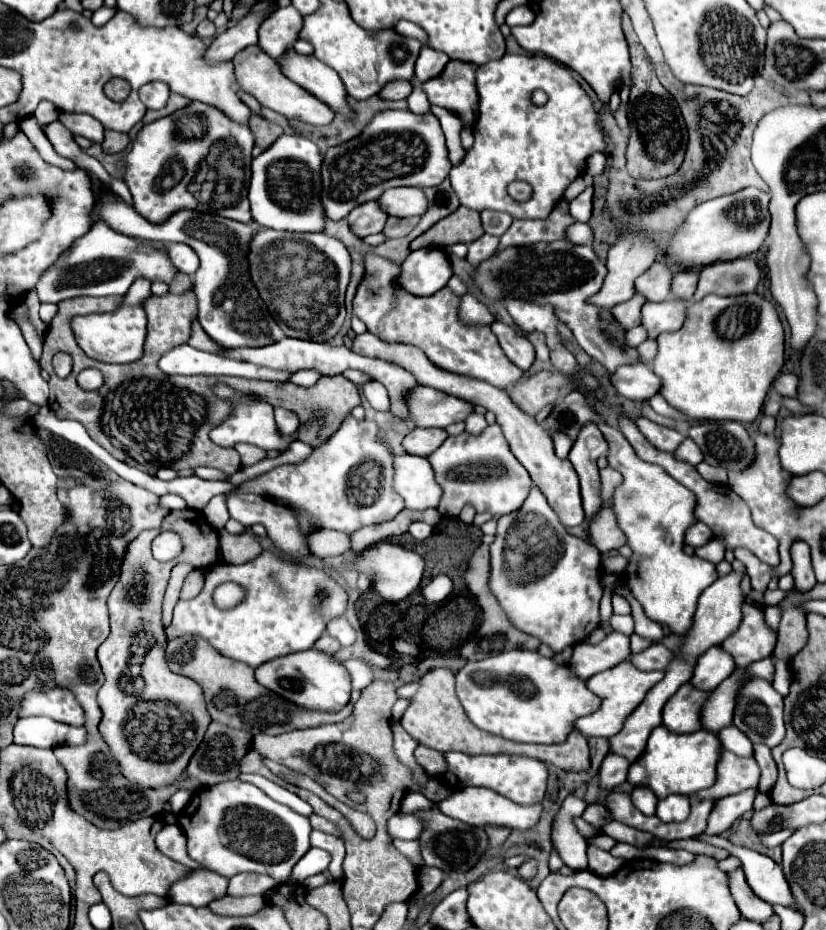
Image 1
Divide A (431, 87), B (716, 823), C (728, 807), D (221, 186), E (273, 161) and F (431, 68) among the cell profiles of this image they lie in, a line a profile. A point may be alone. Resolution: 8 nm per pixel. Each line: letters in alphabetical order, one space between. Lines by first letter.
A
B C
D
E
F

